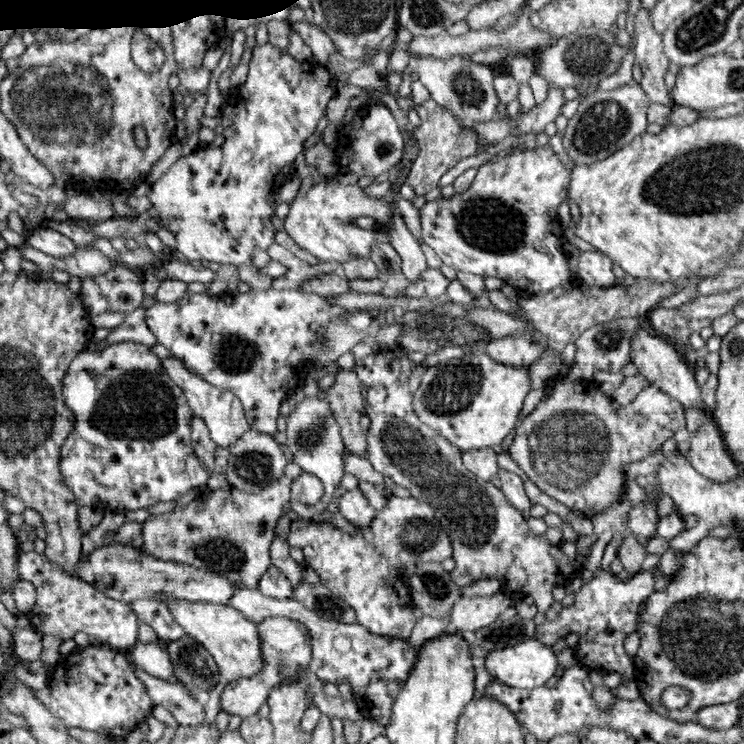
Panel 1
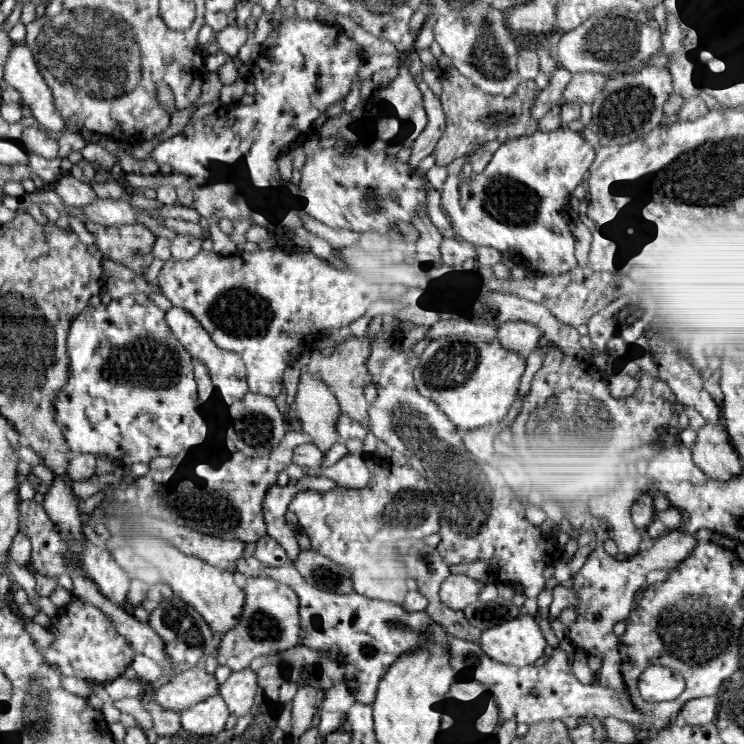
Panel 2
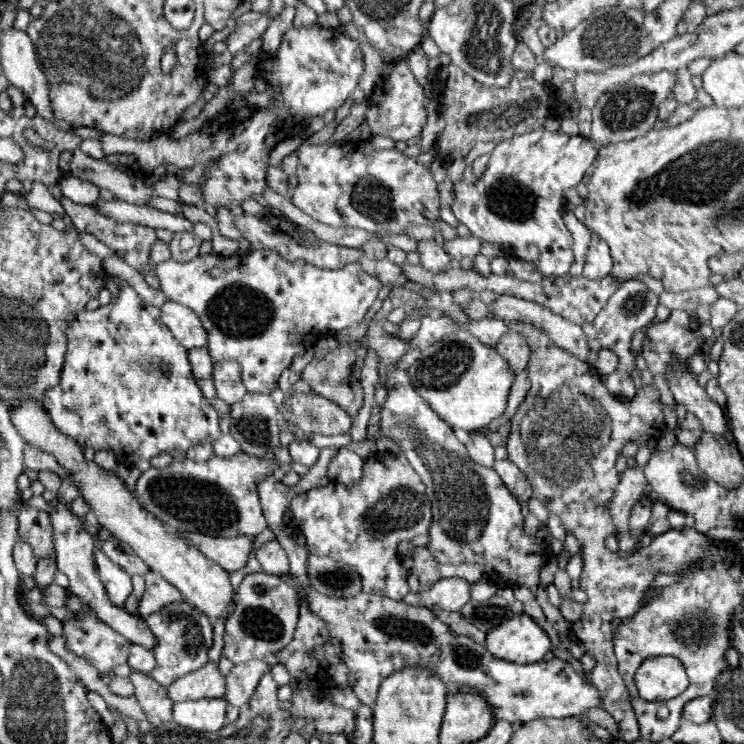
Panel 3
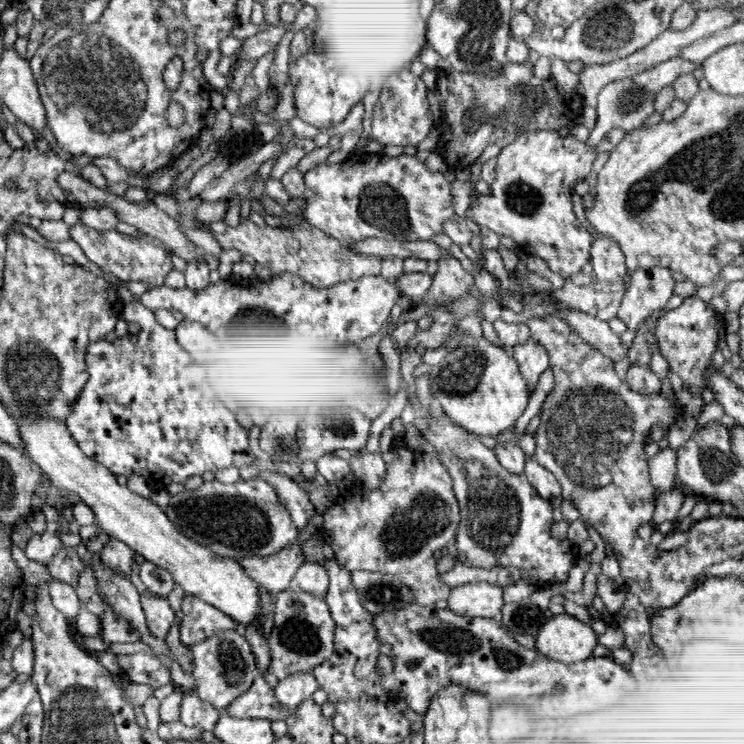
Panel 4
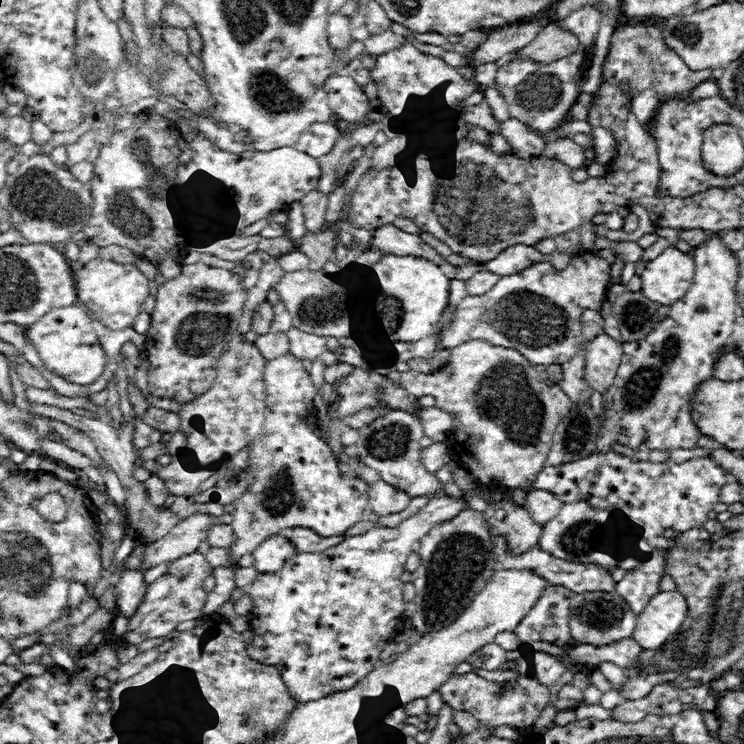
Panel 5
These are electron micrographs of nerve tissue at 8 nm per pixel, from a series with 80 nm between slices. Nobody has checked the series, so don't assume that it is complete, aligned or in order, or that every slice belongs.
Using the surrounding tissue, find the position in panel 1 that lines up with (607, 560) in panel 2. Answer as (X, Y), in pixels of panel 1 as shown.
(614, 574)

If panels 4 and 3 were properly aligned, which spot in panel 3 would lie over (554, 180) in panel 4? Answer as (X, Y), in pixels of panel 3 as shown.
(545, 182)

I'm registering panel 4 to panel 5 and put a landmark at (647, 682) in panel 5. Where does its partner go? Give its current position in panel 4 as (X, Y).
(176, 733)

